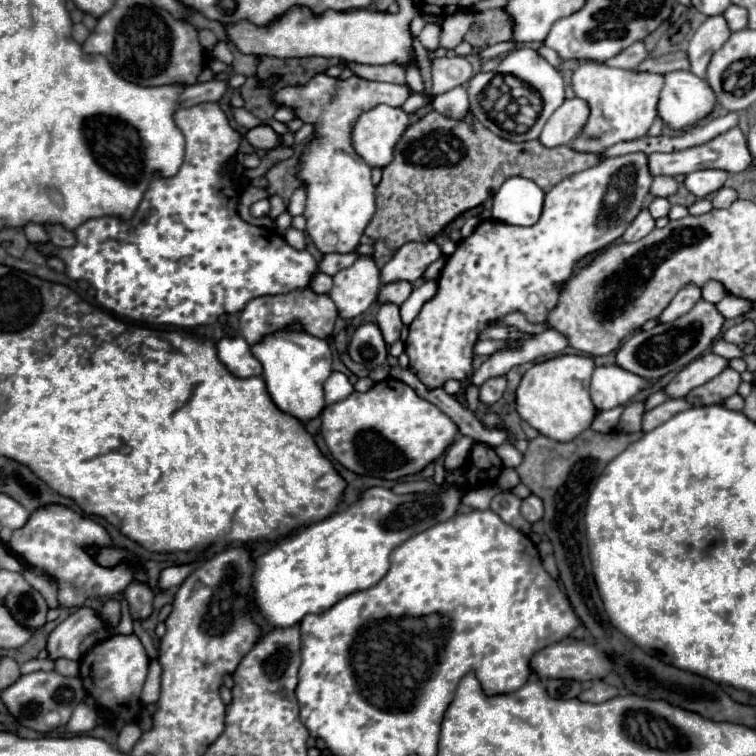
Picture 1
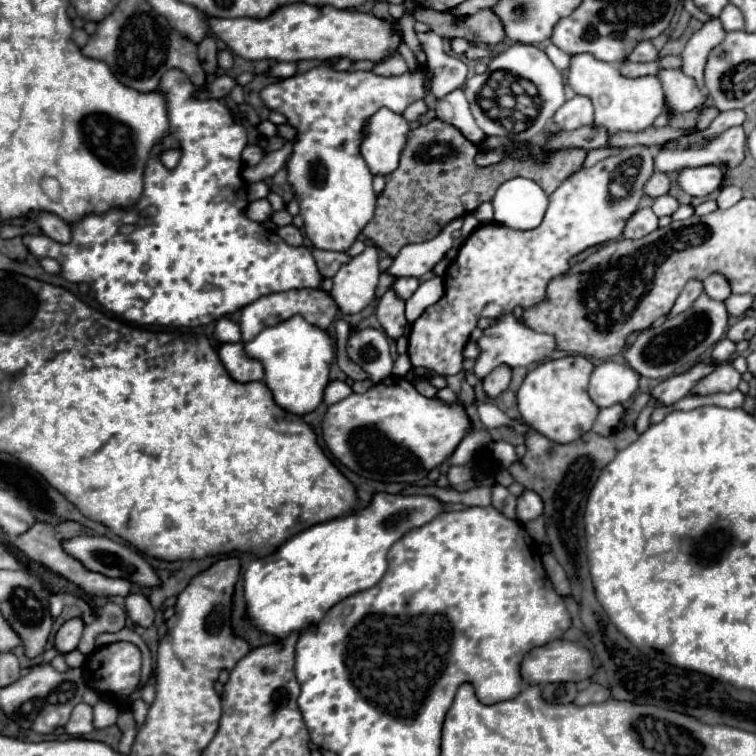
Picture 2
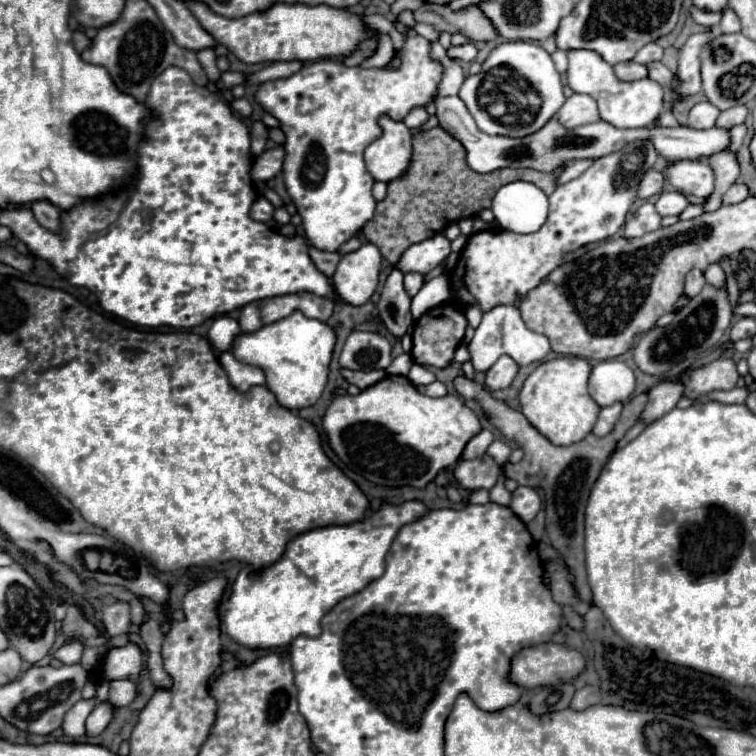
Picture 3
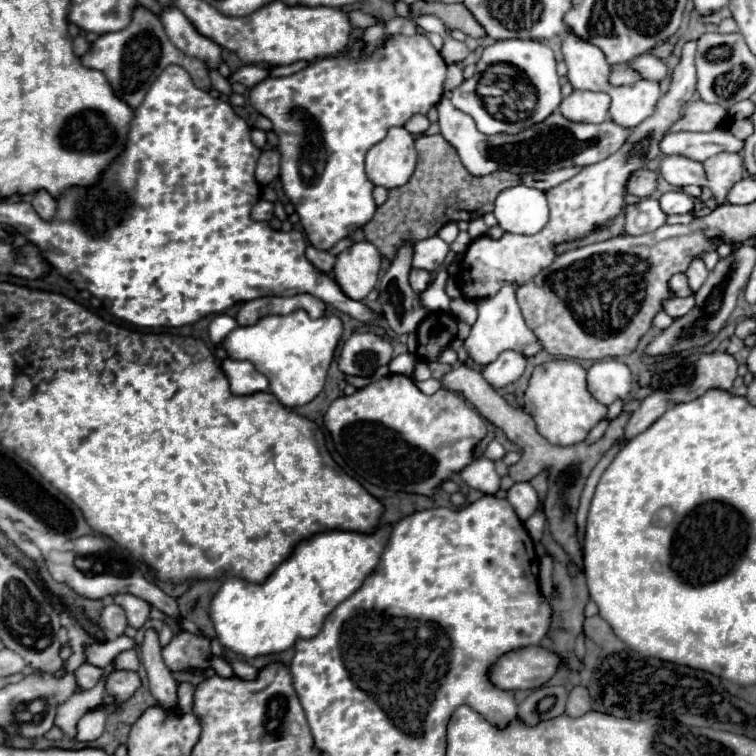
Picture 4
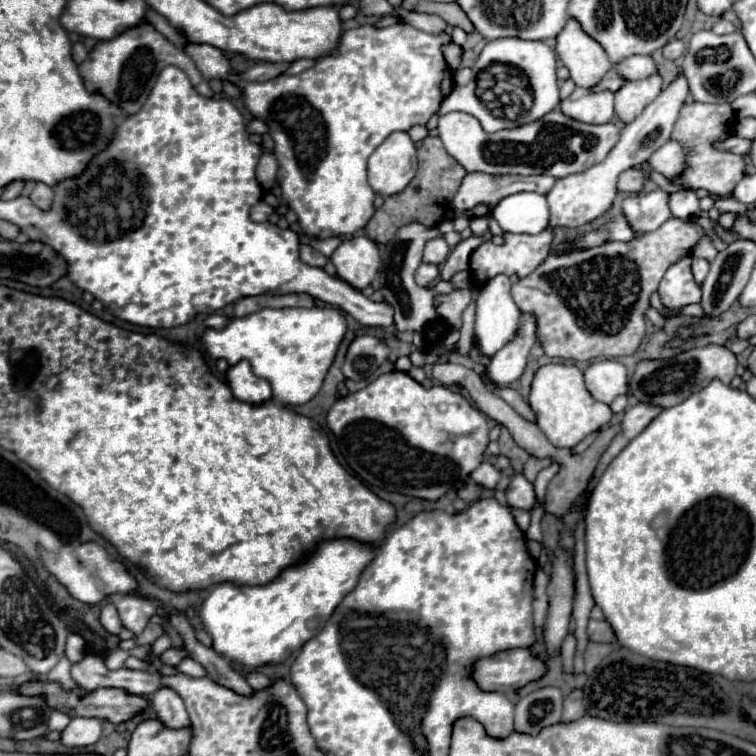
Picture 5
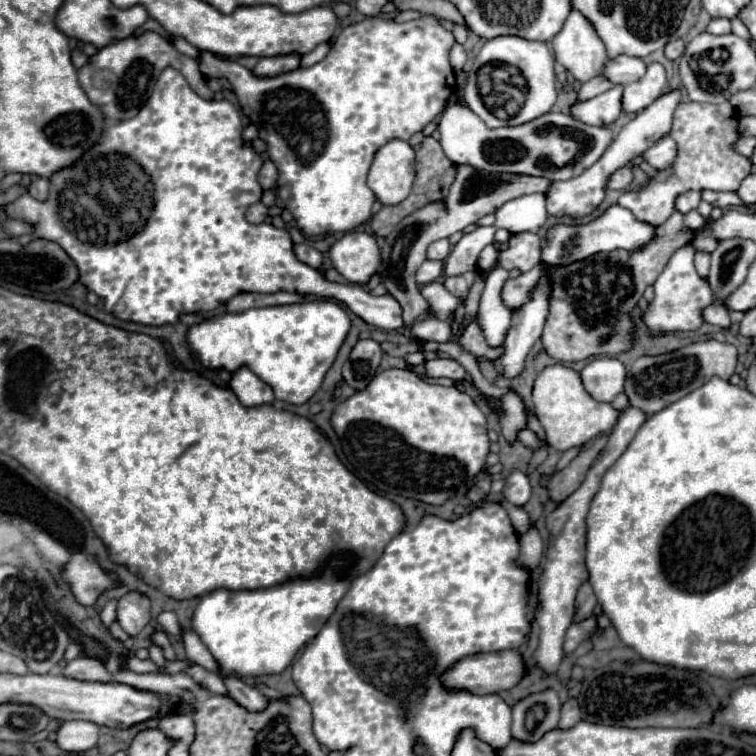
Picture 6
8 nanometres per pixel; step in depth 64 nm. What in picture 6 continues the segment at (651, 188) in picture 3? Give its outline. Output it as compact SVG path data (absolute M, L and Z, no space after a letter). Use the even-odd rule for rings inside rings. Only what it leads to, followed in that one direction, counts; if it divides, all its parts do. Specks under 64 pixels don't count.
M624 166L624 168L616 170L616 172L610 176L606 188L610 188L610 190L628 190L630 184L632 184L632 178L634 178L634 176L632 176L630 168Z

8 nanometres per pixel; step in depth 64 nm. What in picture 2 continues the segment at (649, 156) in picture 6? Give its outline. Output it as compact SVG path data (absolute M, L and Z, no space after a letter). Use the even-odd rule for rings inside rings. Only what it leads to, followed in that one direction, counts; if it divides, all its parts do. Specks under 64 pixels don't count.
M712 164L698 168L684 168L678 172L676 182L686 194L704 198L720 188L720 168Z

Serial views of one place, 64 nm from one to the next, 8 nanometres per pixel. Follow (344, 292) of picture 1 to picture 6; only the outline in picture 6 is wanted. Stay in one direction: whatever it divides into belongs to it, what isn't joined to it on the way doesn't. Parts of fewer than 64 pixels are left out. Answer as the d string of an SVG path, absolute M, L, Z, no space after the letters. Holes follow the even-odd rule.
M352 230L346 232L328 252L332 266L354 284L364 284L380 264L380 248L374 234Z

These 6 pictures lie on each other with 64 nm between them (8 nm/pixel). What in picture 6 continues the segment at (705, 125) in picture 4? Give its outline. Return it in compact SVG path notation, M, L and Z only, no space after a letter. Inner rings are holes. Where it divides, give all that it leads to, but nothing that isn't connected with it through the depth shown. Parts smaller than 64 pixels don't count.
M680 102L674 118L670 136L678 146L676 160L666 170L658 170L642 190L624 192L618 204L628 208L638 220L648 220L648 224L664 224L672 214L674 200L688 190L716 190L716 192L736 192L742 180L752 172L750 158L738 154L734 144L738 140L738 112L730 102L722 104L700 104L700 102Z

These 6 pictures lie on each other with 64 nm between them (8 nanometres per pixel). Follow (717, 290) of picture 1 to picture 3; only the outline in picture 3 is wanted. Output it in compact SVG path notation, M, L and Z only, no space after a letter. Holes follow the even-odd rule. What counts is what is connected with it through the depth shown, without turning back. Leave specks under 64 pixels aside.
M714 262L714 264L710 264L710 266L706 268L706 280L708 280L708 284L712 284L712 286L716 286L716 288L722 288L722 286L724 286L726 276L724 276L724 270L720 268L718 262Z

